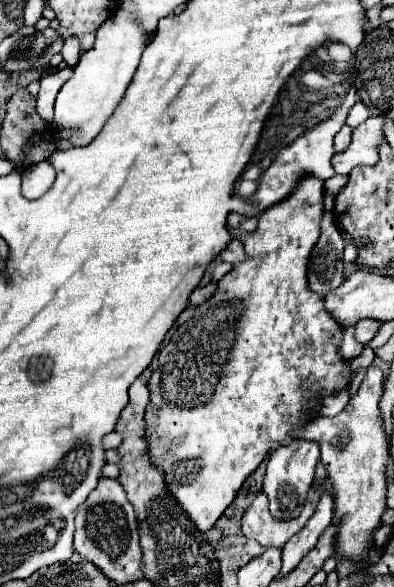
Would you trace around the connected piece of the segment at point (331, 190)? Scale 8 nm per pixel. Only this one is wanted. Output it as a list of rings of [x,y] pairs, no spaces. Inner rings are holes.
[[[334,175],[334,177],[330,177],[330,179],[324,183],[324,193],[336,195],[346,183],[348,183],[348,177],[344,177],[344,175]]]

